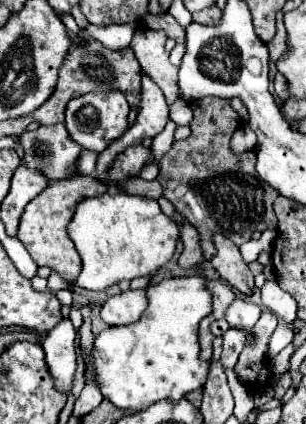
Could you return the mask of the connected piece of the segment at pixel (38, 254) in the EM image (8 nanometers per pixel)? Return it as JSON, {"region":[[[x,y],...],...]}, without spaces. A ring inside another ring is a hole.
{"region":[[[71,176],[63,180],[49,182],[49,186],[35,196],[31,204],[27,204],[27,210],[23,212],[21,224],[19,224],[19,234],[17,238],[27,246],[29,254],[37,262],[37,266],[49,266],[51,270],[59,272],[65,280],[75,280],[83,268],[81,256],[73,244],[73,240],[67,234],[67,226],[75,214],[75,208],[81,200],[91,198],[91,196],[101,196],[107,192],[107,184],[99,178],[93,176]]]}

